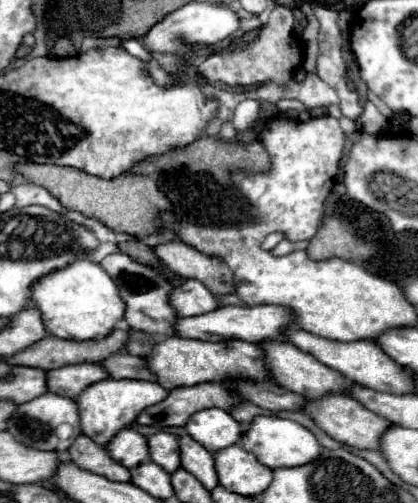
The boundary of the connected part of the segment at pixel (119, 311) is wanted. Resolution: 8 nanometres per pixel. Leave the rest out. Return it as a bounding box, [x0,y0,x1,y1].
[33,259,123,341]

